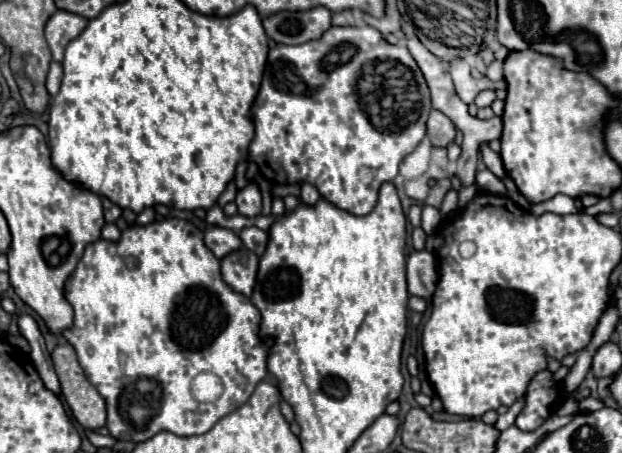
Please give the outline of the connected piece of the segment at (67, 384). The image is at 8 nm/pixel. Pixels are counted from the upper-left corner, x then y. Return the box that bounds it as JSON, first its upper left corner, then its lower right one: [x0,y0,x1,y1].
[52,341,106,429]

